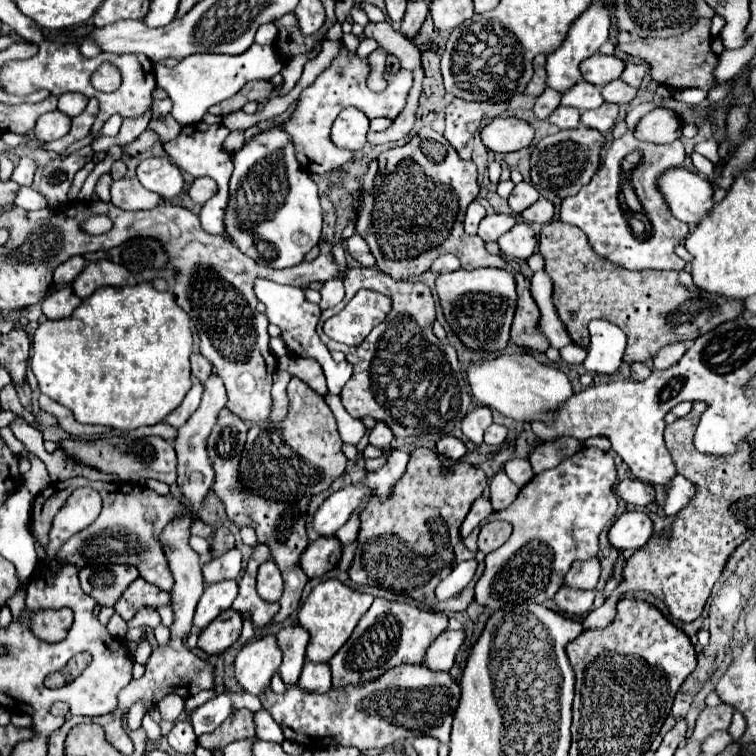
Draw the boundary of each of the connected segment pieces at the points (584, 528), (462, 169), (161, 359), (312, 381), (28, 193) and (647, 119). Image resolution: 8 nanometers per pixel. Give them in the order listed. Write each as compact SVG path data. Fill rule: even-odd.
M579 449L575 455L567 457L559 467L535 475L535 477L519 491L517 499L515 499L507 509L503 509L503 511L493 511L485 521L481 521L481 523L479 523L481 527L483 527L485 523L489 523L489 521L509 521L509 523L513 525L513 533L511 533L511 537L509 537L497 551L493 551L493 553L489 553L489 555L485 557L485 573L483 573L483 577L481 577L481 579L477 581L477 585L475 585L475 601L477 601L479 605L483 605L483 607L489 607L491 611L497 611L497 609L503 609L503 605L507 605L509 599L511 599L513 603L525 603L525 601L527 601L527 603L543 603L543 601L547 601L547 599L553 599L553 595L555 595L555 593L559 591L559 587L563 585L563 577L567 575L571 563L577 561L577 559L581 559L581 561L593 559L593 557L597 555L597 551L599 551L599 533L605 529L605 525L607 525L607 523L615 517L615 513L617 513L617 497L613 495L615 481L617 481L615 463L613 463L613 457L611 457L609 453L605 453L605 451L601 451L601 449Z
M435 133L431 137L415 135L403 147L383 151L379 157L379 173L375 177L373 187L359 189L353 193L355 201L359 203L355 229L367 241L371 253L377 259L377 267L383 273L391 275L395 281L405 281L405 279L411 279L429 271L431 263L443 253L453 253L455 257L459 257L463 269L479 269L479 267L507 269L509 273L513 273L517 281L517 295L519 295L517 311L515 311L515 319L511 327L511 341L517 347L545 353L549 347L549 341L539 331L539 307L529 293L531 281L525 275L521 275L511 263L507 263L501 255L489 255L485 249L485 243L479 237L471 237L463 233L463 219L465 219L467 205L477 197L477 193L479 193L479 183L477 183L477 167L473 161L463 161L441 133Z
M139 281L133 287L101 287L71 317L45 321L37 327L31 369L41 393L71 409L79 423L133 431L163 421L191 389L191 341L189 317L179 309L171 291L157 291L151 281Z
M285 355L279 359L278 368L291 373L293 377L299 377L301 381L305 381L315 393L319 393L319 395L328 393L323 369L313 359L303 359L297 355Z
M25 185L19 187L17 197L15 197L15 205L25 209L25 211L35 211L35 209L47 207L47 203L43 203L43 197L37 191L33 191L33 189L25 187Z
M657 107L635 125L635 137L647 143L673 143L681 137L681 123L673 111Z

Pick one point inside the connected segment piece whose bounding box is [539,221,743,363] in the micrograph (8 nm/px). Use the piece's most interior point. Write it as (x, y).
(654, 308)

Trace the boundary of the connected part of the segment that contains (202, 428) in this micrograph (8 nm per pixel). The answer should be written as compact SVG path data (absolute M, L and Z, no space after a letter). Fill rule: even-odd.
M211 373L211 377L203 383L205 391L203 391L203 399L201 399L201 405L197 407L197 411L187 419L187 423L179 429L179 435L175 439L175 451L177 451L177 457L179 457L179 467L177 467L177 473L179 473L179 489L181 493L189 499L189 505L187 509L189 511L199 511L201 505L203 505L203 499L205 495L209 493L211 485L213 485L213 467L211 467L211 461L209 461L209 455L205 451L205 441L207 441L207 433L211 433L211 427L215 425L215 419L217 419L217 413L225 407L227 403L227 393L225 393L225 387L223 387L223 381L219 379L217 373Z

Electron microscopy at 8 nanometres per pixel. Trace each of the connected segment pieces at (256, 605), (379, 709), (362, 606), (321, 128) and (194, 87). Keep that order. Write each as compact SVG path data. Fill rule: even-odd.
M257 545L251 555L247 569L239 583L239 597L233 603L233 609L239 613L245 613L251 617L255 627L265 627L271 623L275 613L279 611L279 603L267 603L263 601L256 591L256 577L259 566L263 561L271 557L267 545Z
M403 665L387 671L375 681L363 685L349 685L343 689L329 689L327 693L301 691L289 685L285 693L277 695L271 689L259 695L263 709L281 725L285 739L291 739L309 751L325 745L345 745L365 749L387 749L405 739L435 737L449 743L451 723L459 705L461 687L445 671L431 671L427 665Z
M327 579L321 581L305 599L303 607L299 609L299 625L309 631L311 641L307 645L307 659L313 663L327 663L351 637L355 625L363 617L363 613L371 607L373 595L359 593L347 585L343 585L339 579Z
M341 43L339 55L331 61L331 65L315 79L313 85L309 85L307 89L301 91L301 97L299 97L297 107L291 113L291 117L279 123L279 127L283 127L283 131L289 133L293 147L295 147L295 157L305 171L329 173L329 171L335 171L337 167L341 167L353 159L353 155L355 155L353 151L339 149L331 141L331 125L345 107L363 109L363 113L369 115L371 119L373 117L387 117L391 121L405 109L407 93L413 85L413 73L409 69L403 69L403 67L393 71L393 73L389 73L385 69L383 75L387 79L387 87L381 93L375 93L367 87L369 73L371 73L369 61L361 59L357 53L351 53Z
M253 43L241 55L213 55L213 53L197 53L181 59L175 67L167 67L163 63L155 63L155 81L157 87L167 91L173 101L171 115L181 125L199 123L207 109L215 103L221 103L233 97L245 83L255 79L271 79L283 67L283 59L273 47L263 47Z

